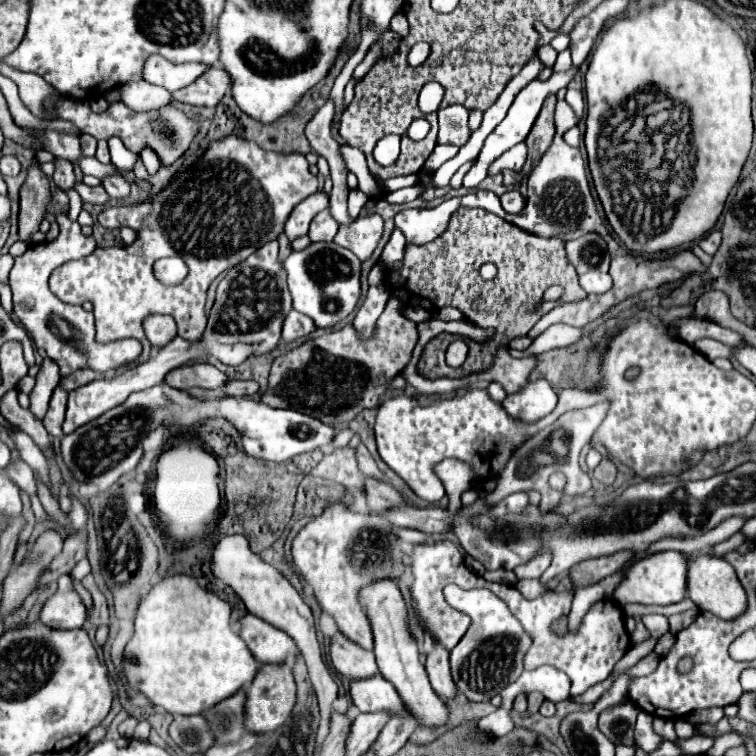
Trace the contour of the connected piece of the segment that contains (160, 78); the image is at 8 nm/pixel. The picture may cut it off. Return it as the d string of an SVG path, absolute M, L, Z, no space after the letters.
M150 56L144 66L144 80L150 84L158 84L168 92L176 92L188 84L192 84L198 76L202 76L210 66L208 64L172 64L162 56Z

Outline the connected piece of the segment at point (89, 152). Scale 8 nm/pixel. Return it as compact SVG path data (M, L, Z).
M82 134L80 137L82 153L84 156L94 156L97 149L97 140L89 134Z

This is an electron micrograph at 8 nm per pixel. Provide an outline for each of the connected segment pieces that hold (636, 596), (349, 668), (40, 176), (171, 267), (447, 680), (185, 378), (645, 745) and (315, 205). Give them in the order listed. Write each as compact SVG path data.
M656 552L636 558L624 566L624 578L616 586L612 600L618 606L626 604L674 604L686 598L686 556L680 552Z
M336 632L330 640L330 658L334 668L352 680L362 676L372 676L378 672L374 652L360 648L342 632Z
M34 158L28 176L20 188L20 216L18 216L18 234L22 242L28 242L30 234L38 232L40 222L46 216L50 202L50 180L40 170L40 162Z
M160 258L154 264L154 276L162 284L180 284L188 274L188 266L180 258Z
M434 640L434 650L428 652L428 658L426 658L426 672L430 676L430 684L436 690L436 694L442 698L456 696L456 686L454 686L454 680L450 676L448 654L450 652Z
M196 362L192 366L180 366L166 376L166 384L176 390L198 388L222 388L228 384L228 376L208 362Z
M640 712L638 714L638 720L636 720L636 726L634 726L634 738L636 738L636 744L642 748L642 750L656 750L660 744L662 744L662 738L658 734L654 734L652 730L652 722L650 722L650 714L648 712Z
M314 192L312 196L308 196L306 200L302 200L290 214L288 222L286 222L286 236L288 240L296 240L300 236L308 234L308 224L310 220L320 212L328 208L328 194L326 192Z

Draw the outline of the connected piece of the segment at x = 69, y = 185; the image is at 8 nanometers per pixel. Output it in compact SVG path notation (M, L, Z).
M56 158L56 172L54 172L52 180L54 180L54 184L56 184L62 192L72 190L72 188L74 188L74 182L76 182L74 172L72 172L72 164L66 162L66 160L58 160L58 158Z

